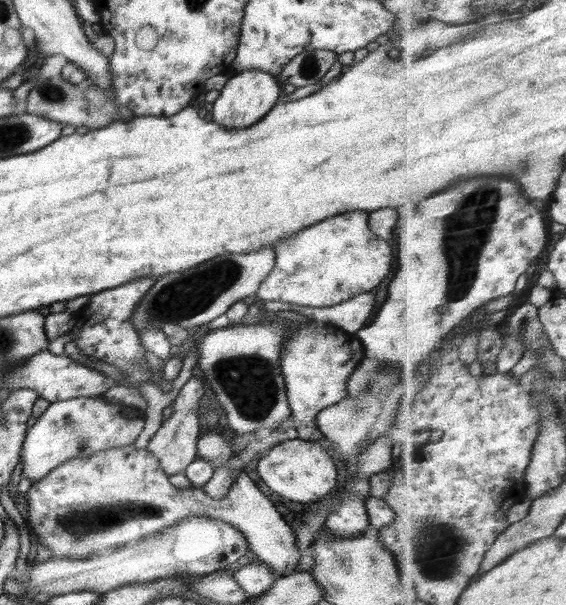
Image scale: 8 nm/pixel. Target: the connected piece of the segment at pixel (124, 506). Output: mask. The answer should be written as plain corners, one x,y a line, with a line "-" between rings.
133,444
109,448
88,457
72,458
50,471
40,481
32,482
25,496
28,501
28,527
30,535
36,534
38,544
47,548
52,557
62,559
87,559
122,545
134,545
144,537
160,533
166,527
176,525
188,517
208,517
222,520
240,530
248,542
248,549
255,559
270,566
281,576
294,573
298,568
301,551
296,545
295,532
287,518
282,517
276,504
266,498
256,484
240,470
234,478
228,496
216,500
209,497
203,488
191,486
177,489
169,482
169,476
160,468
154,453
136,448

